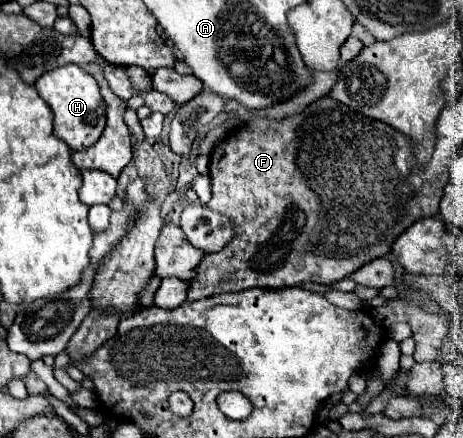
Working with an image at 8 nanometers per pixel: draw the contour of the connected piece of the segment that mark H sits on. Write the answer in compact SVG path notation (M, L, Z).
M67 64L43 74L35 82L35 90L53 110L53 132L71 150L83 150L99 140L105 128L105 100L101 96L97 80L81 66Z

